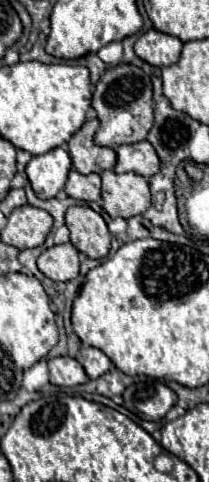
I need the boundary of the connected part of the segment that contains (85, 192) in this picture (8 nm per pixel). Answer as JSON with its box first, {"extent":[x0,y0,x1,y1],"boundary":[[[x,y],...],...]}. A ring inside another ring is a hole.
{"extent":[66,170,100,202],"boundary":[[[70,170],[66,182],[66,194],[84,202],[94,202],[100,198],[100,176],[98,174],[80,174],[78,170]]]}

